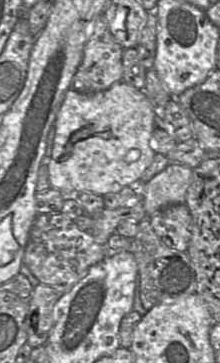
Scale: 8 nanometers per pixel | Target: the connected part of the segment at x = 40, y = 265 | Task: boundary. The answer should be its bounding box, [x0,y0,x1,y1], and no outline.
[23,212,108,294]

